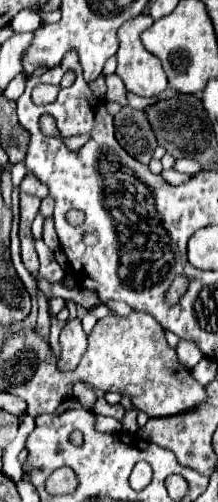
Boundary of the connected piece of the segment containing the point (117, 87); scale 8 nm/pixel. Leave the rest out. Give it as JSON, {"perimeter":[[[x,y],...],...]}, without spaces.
{"perimeter":[[[117,74],[107,76],[107,92],[109,92],[109,96],[105,96],[107,102],[119,102],[121,106],[127,104],[127,96],[121,96],[121,94],[125,94],[125,86],[117,78]]]}

